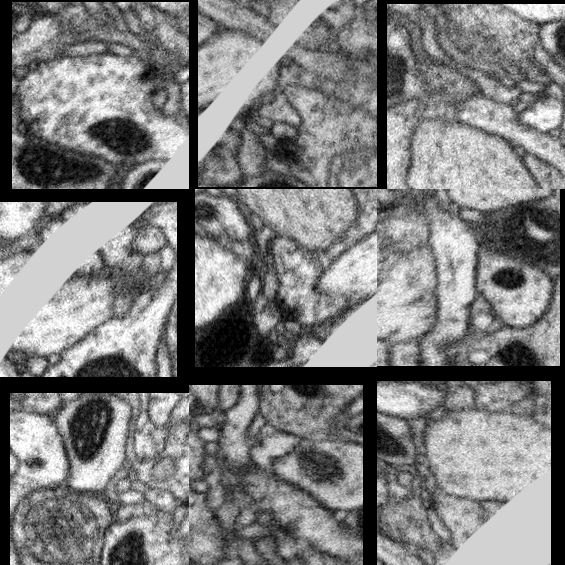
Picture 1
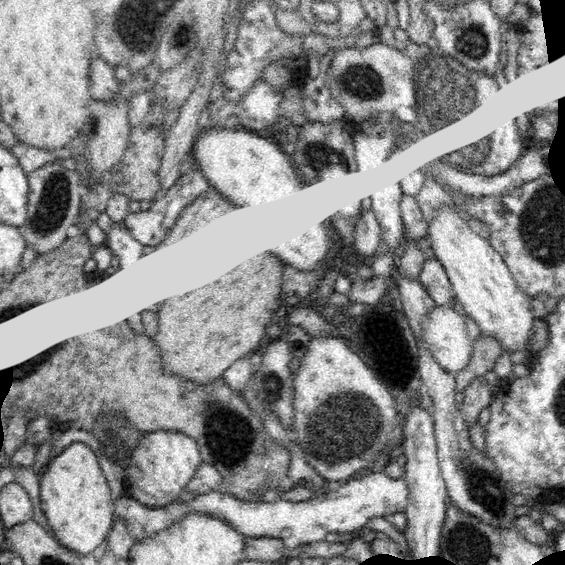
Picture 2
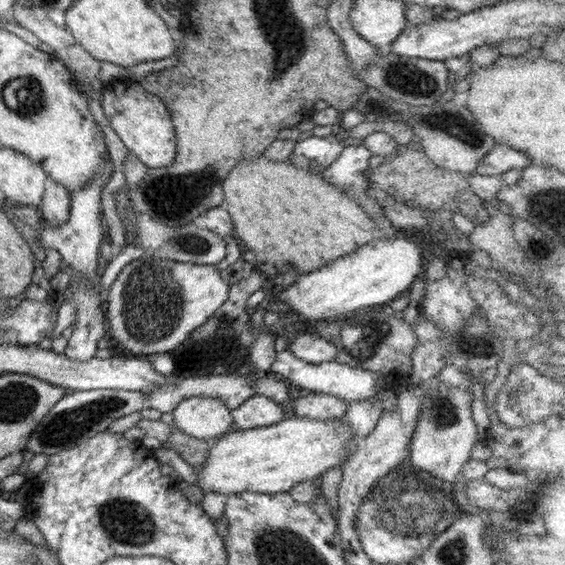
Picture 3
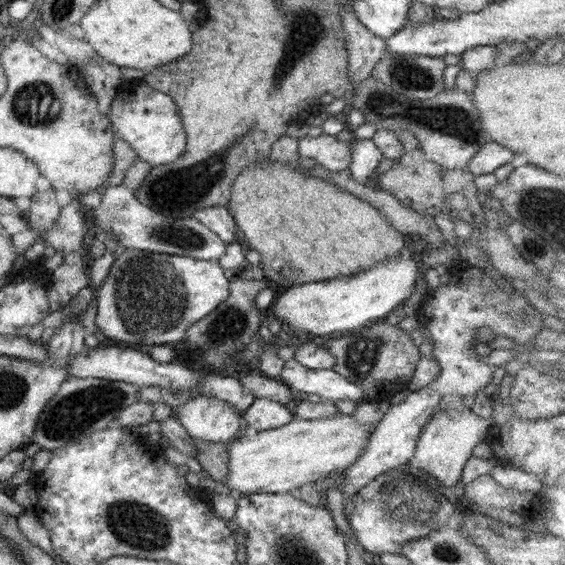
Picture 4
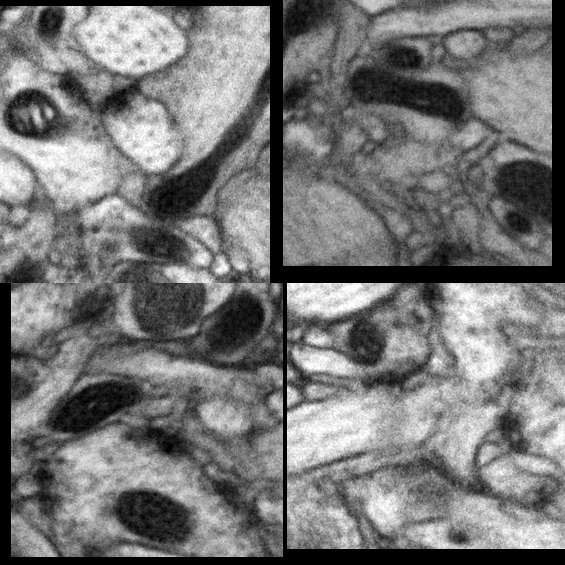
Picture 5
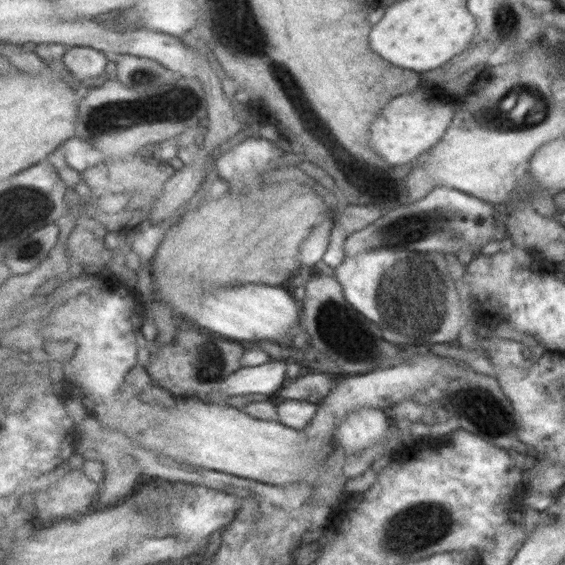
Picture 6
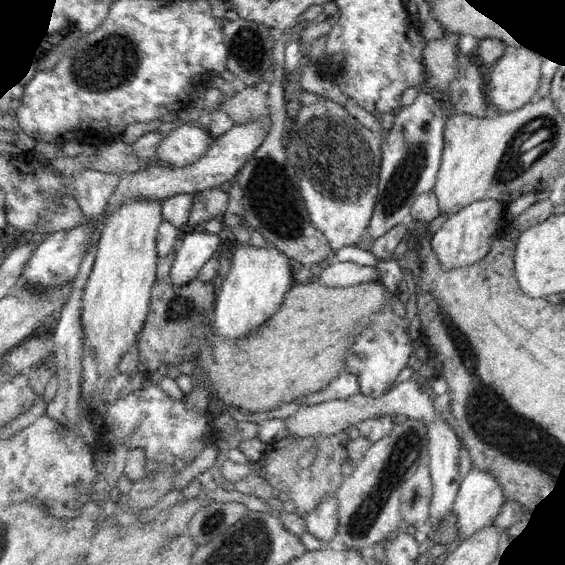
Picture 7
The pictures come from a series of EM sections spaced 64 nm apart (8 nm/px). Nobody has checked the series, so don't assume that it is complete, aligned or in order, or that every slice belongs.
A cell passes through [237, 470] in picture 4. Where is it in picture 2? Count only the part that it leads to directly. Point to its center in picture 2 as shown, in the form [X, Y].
[484, 288]

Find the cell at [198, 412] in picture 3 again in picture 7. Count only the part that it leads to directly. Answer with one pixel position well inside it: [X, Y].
[186, 143]

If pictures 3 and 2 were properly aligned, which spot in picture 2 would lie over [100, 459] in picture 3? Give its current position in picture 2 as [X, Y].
[513, 436]

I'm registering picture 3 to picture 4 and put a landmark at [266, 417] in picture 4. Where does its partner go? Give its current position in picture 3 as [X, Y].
[257, 415]

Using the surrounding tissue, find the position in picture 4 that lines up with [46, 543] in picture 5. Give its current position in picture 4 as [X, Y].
[45, 557]

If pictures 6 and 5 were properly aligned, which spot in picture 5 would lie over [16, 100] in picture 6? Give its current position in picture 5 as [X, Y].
[533, 83]

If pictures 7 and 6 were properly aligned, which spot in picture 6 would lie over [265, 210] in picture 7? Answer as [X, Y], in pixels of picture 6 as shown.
[333, 338]

